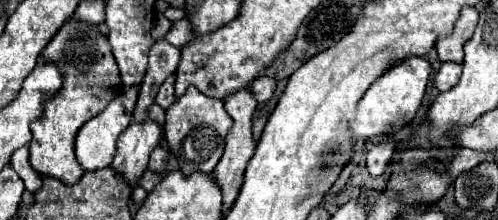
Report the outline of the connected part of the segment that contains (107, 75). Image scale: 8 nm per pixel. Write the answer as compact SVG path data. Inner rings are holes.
M68 19L60 27L60 31L52 37L52 41L44 47L42 61L56 63L56 67L60 67L60 75L64 75L64 83L62 83L62 87L56 95L46 99L42 117L32 123L32 135L34 137L30 141L30 163L38 173L52 175L52 177L60 179L62 183L72 183L74 185L74 183L80 181L80 175L84 175L84 169L80 167L80 163L76 161L76 155L74 155L74 137L76 137L78 129L88 119L96 117L116 95L122 93L124 87L122 87L120 71L118 71L118 65L114 61L112 47L110 47L108 39L98 31L98 27L92 25L92 23L86 23L86 21L76 21L76 19Z

